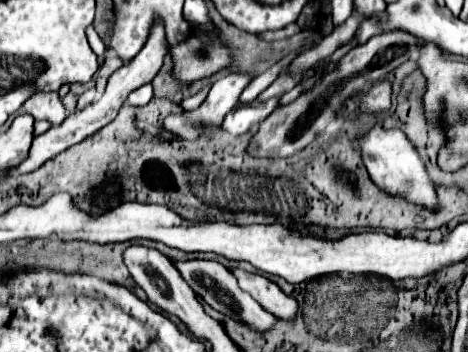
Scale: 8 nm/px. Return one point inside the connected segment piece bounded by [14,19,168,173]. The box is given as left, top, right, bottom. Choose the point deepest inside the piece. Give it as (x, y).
(142, 69)

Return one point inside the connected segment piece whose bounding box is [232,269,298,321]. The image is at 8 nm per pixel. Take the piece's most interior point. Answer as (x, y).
(269, 294)

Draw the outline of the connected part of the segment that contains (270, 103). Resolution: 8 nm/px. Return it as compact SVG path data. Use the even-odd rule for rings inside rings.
M278 97L268 99L264 103L252 101L248 105L238 105L234 111L230 111L222 123L222 129L230 135L244 135L252 129L252 125L264 121L278 105Z

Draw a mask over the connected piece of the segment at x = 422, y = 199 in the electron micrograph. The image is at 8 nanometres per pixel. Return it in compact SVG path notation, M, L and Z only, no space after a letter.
M376 125L364 139L356 143L362 153L368 153L364 157L364 165L370 173L370 179L390 197L402 197L412 205L418 205L426 211L440 211L438 195L436 195L436 183L432 181L424 159L420 157L416 145L400 131L400 129L384 129L382 125Z

